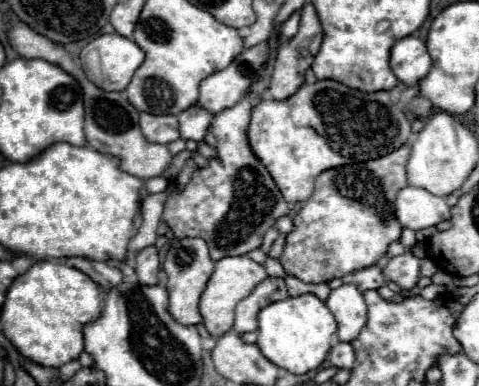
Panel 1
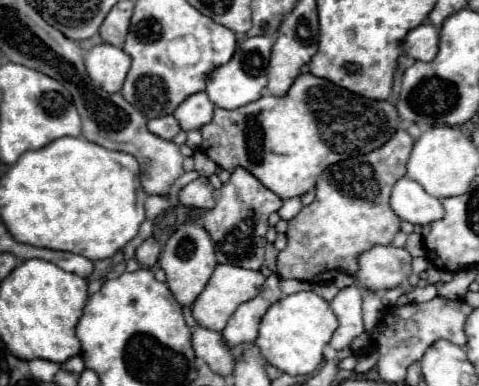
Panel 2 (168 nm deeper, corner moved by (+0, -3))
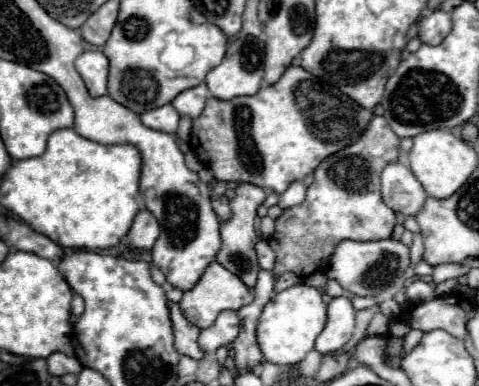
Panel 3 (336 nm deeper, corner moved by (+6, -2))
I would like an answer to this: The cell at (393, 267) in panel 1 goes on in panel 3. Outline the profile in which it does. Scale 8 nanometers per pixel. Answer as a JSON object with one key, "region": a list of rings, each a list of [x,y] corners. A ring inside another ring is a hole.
{"region":[[[346,239],[336,245],[326,275],[336,279],[342,285],[342,289],[346,289],[354,295],[370,297],[370,295],[382,293],[384,289],[388,289],[390,285],[400,281],[404,271],[408,269],[408,265],[410,265],[408,247],[404,243],[400,243],[398,239],[384,239],[384,241],[350,241],[350,239]]]}

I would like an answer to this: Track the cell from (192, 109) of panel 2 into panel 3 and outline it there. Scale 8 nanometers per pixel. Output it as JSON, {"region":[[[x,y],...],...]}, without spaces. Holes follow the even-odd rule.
{"region":[[[200,83],[200,85],[196,85],[196,87],[192,87],[192,89],[186,89],[186,91],[182,91],[180,95],[176,95],[176,99],[172,101],[172,105],[174,105],[174,109],[176,109],[180,115],[188,115],[188,117],[196,119],[196,117],[202,113],[208,95],[210,95],[210,93],[208,93],[206,83]]]}

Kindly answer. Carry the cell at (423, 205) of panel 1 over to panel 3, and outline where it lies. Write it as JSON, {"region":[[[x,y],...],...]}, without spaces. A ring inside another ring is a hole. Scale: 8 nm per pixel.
{"region":[[[394,161],[382,171],[382,199],[394,211],[416,215],[426,201],[426,191],[404,161]]]}

